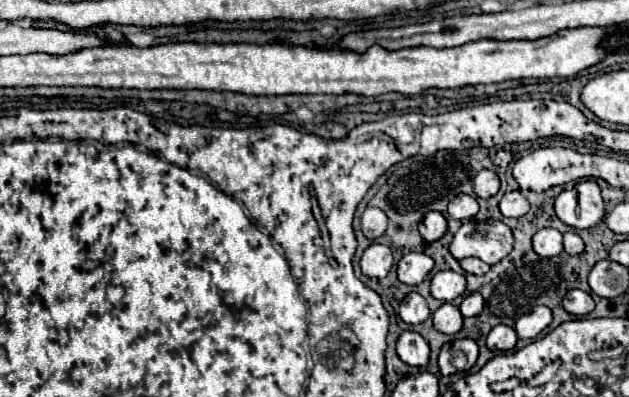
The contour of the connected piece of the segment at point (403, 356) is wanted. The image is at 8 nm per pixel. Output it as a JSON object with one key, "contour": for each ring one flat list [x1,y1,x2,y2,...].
{"contour":[[412,330,400,334,396,342,396,352,400,360,404,360,410,366,426,366,430,356,428,342,418,332,412,332]]}

